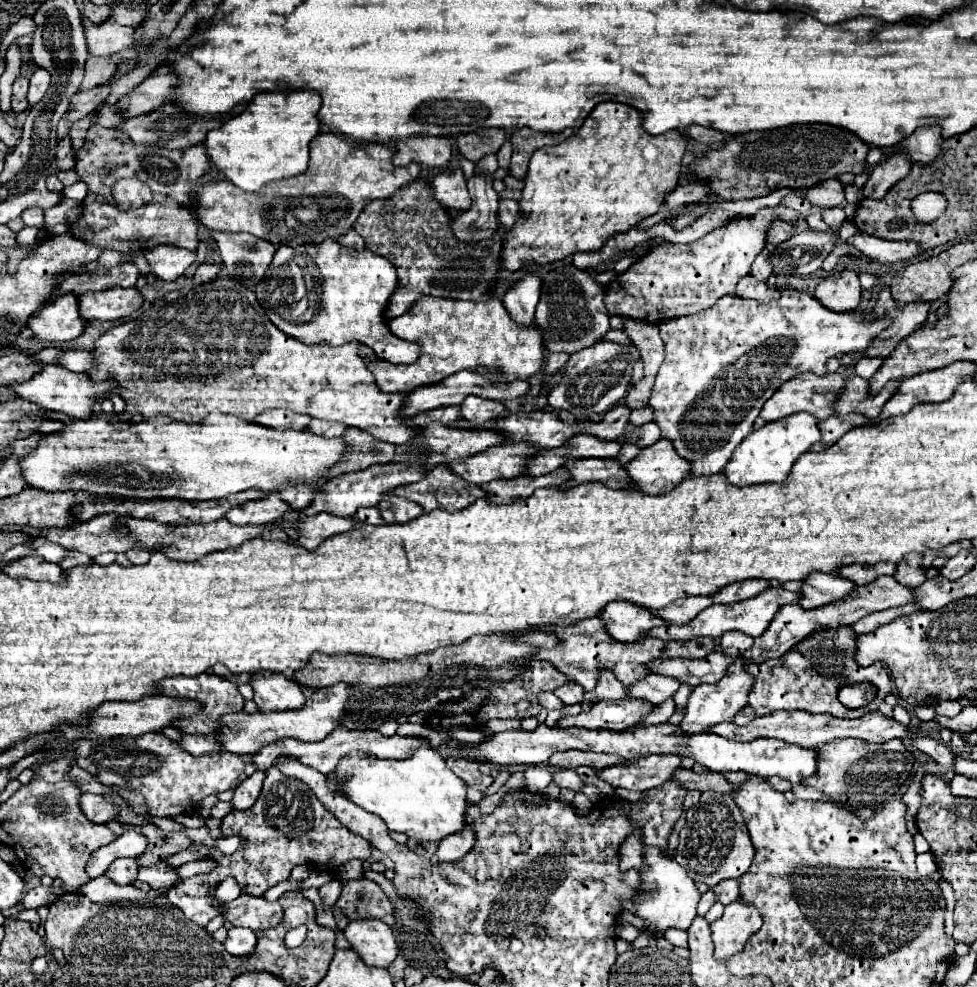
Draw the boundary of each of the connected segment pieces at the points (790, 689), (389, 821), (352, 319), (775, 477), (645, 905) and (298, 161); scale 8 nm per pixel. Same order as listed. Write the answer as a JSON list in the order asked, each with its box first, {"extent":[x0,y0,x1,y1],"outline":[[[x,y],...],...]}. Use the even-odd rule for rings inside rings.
[{"extent":[746,626,892,718],"outline":[[[842,626],[838,630],[820,630],[812,636],[814,646],[810,646],[810,638],[802,640],[794,650],[780,658],[770,658],[762,664],[750,664],[746,670],[754,676],[754,686],[748,696],[748,704],[754,708],[756,716],[768,716],[778,710],[806,710],[806,712],[826,712],[836,718],[858,718],[878,708],[878,704],[890,694],[892,682],[882,664],[872,664],[868,668],[848,666],[848,656],[854,656],[856,634],[852,628]],[[846,682],[872,682],[878,688],[876,698],[858,710],[848,710],[838,700],[838,686]]]},{"extent":[334,748,468,842],"outline":[[[430,748],[414,750],[400,760],[380,760],[368,752],[350,752],[340,760],[334,772],[342,784],[344,798],[380,816],[392,832],[404,832],[422,842],[438,842],[464,826],[468,786],[446,766],[446,760]]]},{"extent":[256,238,418,364],"outline":[[[328,238],[318,246],[280,246],[256,286],[256,298],[278,330],[304,344],[360,342],[372,348],[378,360],[410,364],[418,358],[418,346],[394,338],[382,318],[394,286],[398,286],[396,274],[388,260],[368,250],[350,250]]]},{"extent":[724,414,820,486],"outline":[[[792,414],[790,418],[780,418],[778,422],[770,422],[760,430],[748,434],[738,448],[734,450],[730,462],[724,468],[726,480],[732,486],[750,486],[750,484],[766,484],[766,482],[782,482],[792,464],[800,454],[808,452],[812,444],[820,438],[820,430],[816,426],[816,418],[810,414]]]},{"extent":[618,830,700,936],"outline":[[[634,830],[630,838],[624,838],[622,846],[618,848],[618,858],[622,872],[628,872],[632,868],[640,874],[638,898],[634,902],[634,916],[646,922],[646,926],[640,932],[654,936],[654,930],[660,934],[668,928],[688,930],[692,920],[696,918],[696,906],[700,902],[700,892],[694,880],[688,876],[688,872],[670,856],[666,856],[662,848],[642,844],[640,830]]]},{"extent":[206,90,320,192],"outline":[[[314,90],[258,94],[238,116],[206,136],[206,152],[216,168],[244,192],[256,192],[266,182],[292,178],[308,168],[308,146],[320,132],[320,96]]]}]

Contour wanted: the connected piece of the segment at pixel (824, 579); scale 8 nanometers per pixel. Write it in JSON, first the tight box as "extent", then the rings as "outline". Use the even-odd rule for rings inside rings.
{"extent":[798,572,854,610],"outline":[[[810,572],[804,580],[802,580],[802,588],[800,588],[800,600],[798,604],[806,610],[836,602],[836,598],[844,598],[846,594],[850,594],[850,590],[854,590],[854,582],[840,578],[838,574],[814,574]]]}

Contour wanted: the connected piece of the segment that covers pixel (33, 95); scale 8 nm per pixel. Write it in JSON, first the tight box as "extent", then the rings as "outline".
{"extent":[28,70,50,104],"outline":[[[36,70],[30,78],[30,90],[28,90],[28,100],[30,104],[40,102],[40,98],[46,94],[46,90],[50,88],[50,74],[46,74],[46,70]]]}

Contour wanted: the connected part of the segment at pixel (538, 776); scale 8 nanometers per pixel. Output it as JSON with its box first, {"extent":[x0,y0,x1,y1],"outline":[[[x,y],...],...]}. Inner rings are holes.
{"extent":[526,768,552,794],"outline":[[[528,768],[526,770],[526,790],[540,794],[540,788],[546,788],[552,782],[552,774],[546,768]]]}

